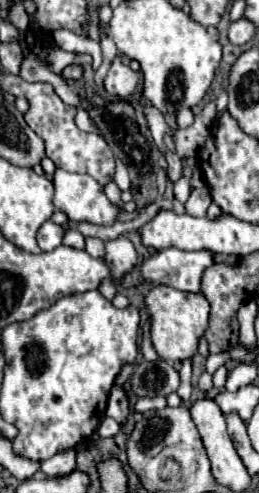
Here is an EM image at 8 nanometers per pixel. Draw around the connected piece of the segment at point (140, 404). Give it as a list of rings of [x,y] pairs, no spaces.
[[[157,396],[157,398],[139,398],[135,404],[135,410],[147,412],[147,410],[159,410],[159,408],[165,408],[165,406],[167,406],[167,402],[161,396]]]

